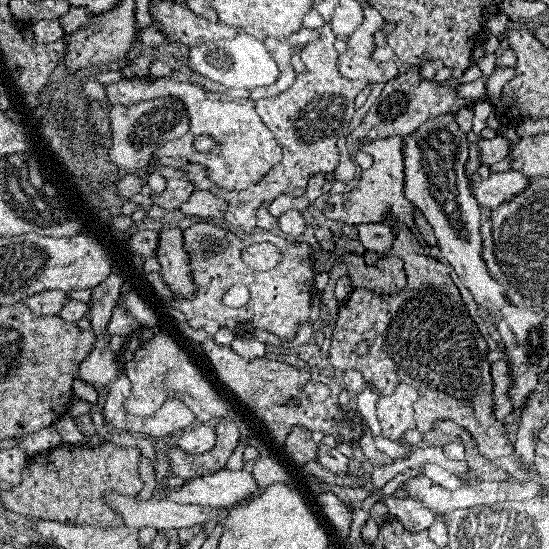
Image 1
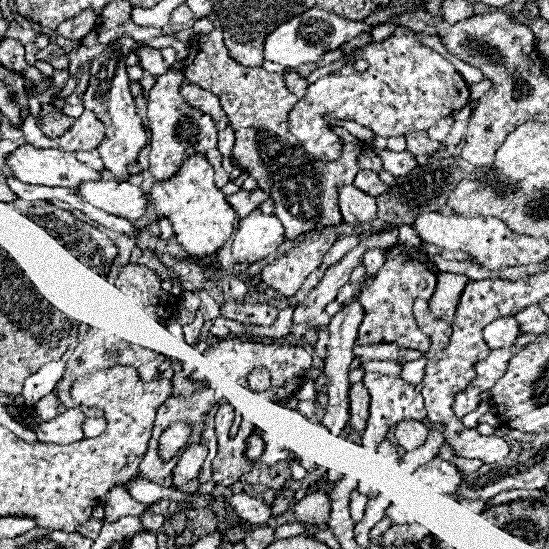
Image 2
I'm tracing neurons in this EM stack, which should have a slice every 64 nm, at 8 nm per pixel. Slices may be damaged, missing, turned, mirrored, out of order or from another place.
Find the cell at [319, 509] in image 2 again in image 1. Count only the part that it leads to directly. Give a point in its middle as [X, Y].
[267, 471]

